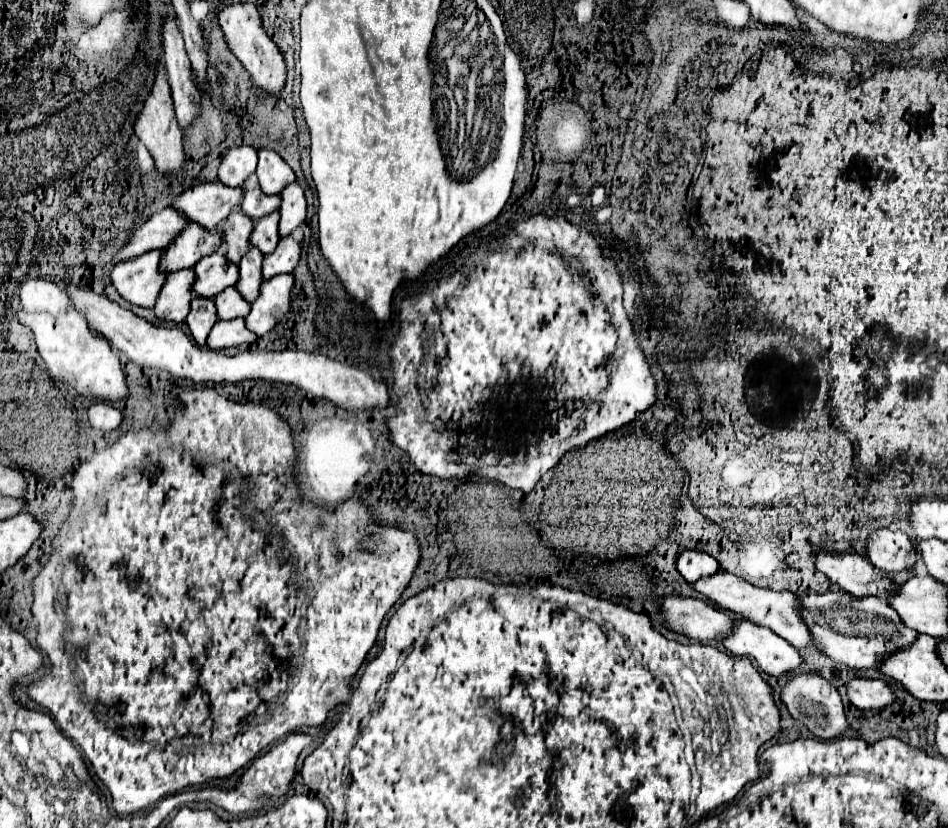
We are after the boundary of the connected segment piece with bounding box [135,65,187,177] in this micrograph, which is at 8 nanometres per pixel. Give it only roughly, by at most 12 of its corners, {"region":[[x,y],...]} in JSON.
{"region":[[165,67],[135,121],[135,135],[165,177],[187,155]]}

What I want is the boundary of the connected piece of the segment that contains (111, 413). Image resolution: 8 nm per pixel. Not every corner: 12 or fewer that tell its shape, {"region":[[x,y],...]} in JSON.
{"region":[[109,403],[89,407],[89,423],[111,431],[123,421],[119,409]]}

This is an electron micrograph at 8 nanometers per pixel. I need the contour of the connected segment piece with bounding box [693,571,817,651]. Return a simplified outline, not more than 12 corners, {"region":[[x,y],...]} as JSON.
{"region":[[727,571],[693,585],[717,607],[817,651],[795,593]]}

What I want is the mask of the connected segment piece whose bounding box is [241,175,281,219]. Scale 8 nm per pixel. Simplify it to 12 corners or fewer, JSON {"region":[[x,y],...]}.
{"region":[[251,175],[241,211],[251,219],[279,211],[281,195],[265,195]]}

